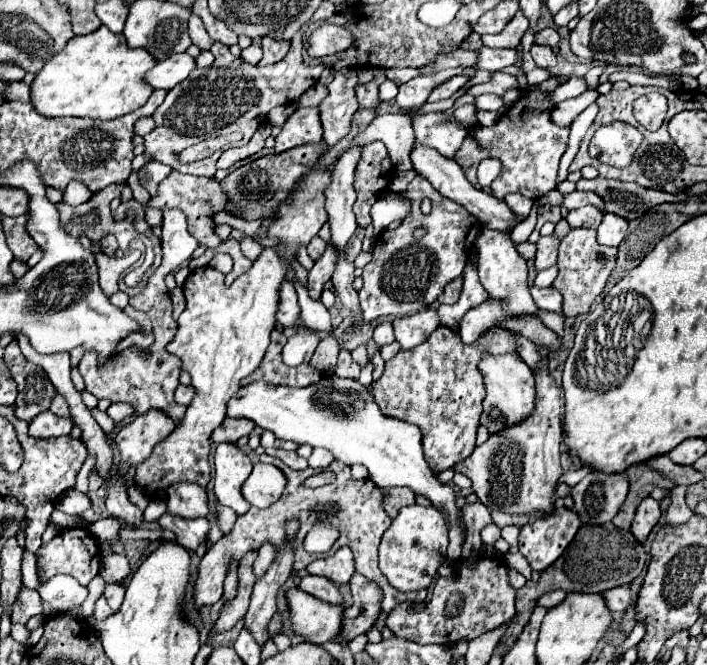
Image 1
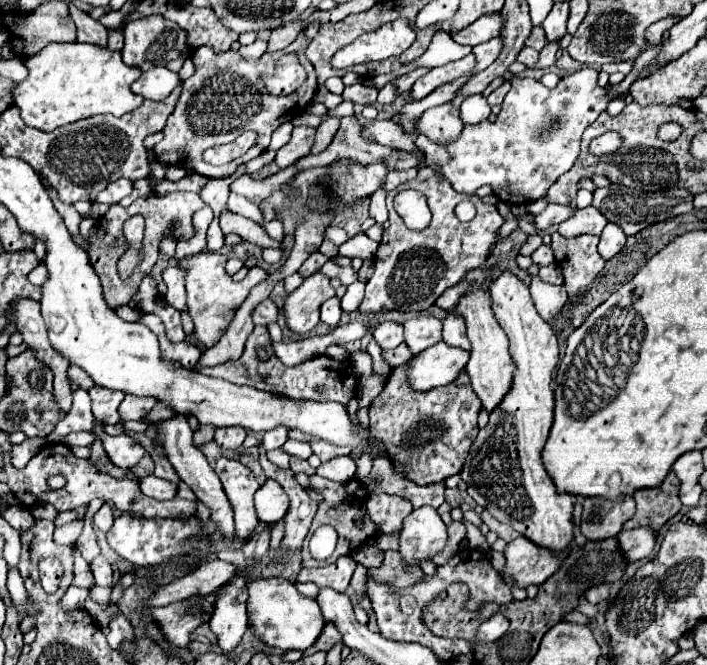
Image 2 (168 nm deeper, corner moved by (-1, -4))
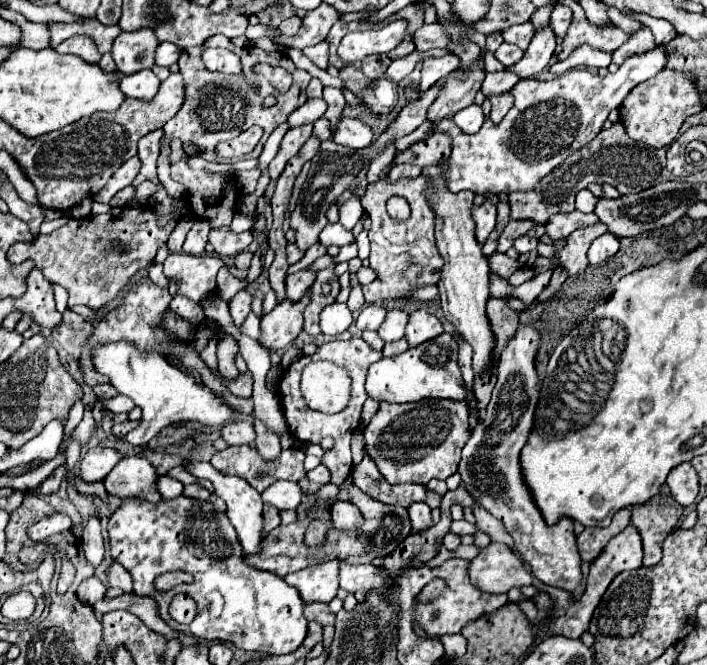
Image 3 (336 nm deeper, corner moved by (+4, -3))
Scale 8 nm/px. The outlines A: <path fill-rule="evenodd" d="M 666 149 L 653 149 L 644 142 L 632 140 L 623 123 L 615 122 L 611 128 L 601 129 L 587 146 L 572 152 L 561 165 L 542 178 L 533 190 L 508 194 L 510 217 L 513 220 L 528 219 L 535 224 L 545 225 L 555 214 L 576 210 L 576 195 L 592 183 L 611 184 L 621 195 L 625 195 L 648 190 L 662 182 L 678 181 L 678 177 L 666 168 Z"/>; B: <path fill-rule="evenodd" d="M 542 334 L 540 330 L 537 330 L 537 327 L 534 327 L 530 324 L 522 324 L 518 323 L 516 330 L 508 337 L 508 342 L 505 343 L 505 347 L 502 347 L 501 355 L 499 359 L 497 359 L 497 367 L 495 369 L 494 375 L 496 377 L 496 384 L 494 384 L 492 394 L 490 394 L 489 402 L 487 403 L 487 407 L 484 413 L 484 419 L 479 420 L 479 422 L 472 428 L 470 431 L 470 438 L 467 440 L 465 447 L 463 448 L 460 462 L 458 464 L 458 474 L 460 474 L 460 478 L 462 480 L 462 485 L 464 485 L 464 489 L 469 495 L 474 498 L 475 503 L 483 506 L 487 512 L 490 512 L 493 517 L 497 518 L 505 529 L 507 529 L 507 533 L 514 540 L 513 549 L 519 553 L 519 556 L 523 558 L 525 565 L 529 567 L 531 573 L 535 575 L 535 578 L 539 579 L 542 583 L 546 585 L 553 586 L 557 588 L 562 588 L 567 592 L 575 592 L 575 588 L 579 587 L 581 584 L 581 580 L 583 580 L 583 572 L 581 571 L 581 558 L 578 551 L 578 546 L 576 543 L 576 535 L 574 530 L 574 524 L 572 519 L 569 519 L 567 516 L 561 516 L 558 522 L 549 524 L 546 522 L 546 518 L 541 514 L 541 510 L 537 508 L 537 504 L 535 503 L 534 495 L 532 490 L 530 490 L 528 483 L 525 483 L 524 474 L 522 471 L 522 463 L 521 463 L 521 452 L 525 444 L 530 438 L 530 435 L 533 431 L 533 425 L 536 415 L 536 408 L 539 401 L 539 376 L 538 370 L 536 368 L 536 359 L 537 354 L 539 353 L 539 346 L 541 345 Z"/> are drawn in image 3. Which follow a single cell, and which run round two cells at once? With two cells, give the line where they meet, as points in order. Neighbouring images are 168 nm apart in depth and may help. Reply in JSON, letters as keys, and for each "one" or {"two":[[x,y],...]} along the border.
{"A":"one","B":"one"}

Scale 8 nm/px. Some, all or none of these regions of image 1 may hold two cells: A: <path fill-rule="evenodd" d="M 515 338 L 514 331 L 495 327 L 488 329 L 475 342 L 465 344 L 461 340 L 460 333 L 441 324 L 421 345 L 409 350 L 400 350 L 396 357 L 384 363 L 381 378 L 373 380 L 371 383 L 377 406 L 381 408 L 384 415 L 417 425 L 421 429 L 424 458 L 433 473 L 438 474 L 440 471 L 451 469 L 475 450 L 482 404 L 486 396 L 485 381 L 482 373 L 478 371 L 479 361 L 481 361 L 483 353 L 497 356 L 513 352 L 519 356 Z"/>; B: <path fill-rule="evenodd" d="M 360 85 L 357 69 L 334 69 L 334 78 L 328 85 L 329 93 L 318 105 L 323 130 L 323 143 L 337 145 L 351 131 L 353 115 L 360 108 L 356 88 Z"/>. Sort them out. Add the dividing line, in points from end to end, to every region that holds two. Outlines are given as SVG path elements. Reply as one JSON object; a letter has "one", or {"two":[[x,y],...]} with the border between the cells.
{"A":"one","B":"one"}

